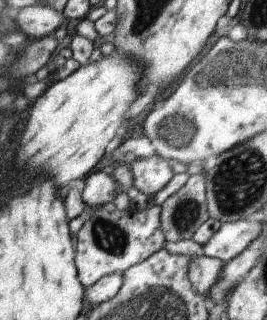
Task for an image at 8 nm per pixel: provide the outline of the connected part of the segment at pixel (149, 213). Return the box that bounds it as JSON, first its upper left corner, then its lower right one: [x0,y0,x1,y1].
[76,204,167,291]

